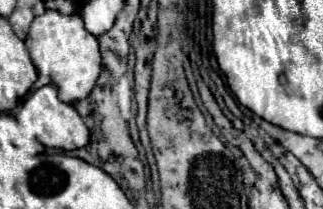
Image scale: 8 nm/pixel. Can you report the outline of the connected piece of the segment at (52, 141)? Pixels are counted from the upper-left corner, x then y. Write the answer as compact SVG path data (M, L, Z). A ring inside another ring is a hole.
M47 84L39 90L35 90L17 112L17 122L23 130L31 132L43 146L47 148L61 148L61 150L77 150L83 148L89 142L89 130L77 110L71 104L65 104L57 98L57 88L53 84Z

